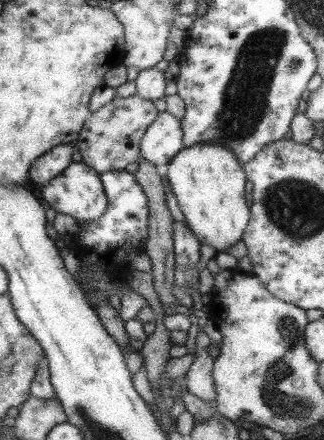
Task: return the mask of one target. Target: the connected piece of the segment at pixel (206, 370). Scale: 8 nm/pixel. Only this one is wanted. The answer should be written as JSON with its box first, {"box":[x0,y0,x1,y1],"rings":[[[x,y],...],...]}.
{"box":[185,348,215,403],"rings":[[[207,348],[195,351],[193,354],[197,356],[195,356],[195,360],[191,362],[185,373],[187,391],[205,402],[213,403],[215,389],[213,389],[211,370],[214,358],[209,356]]]}

